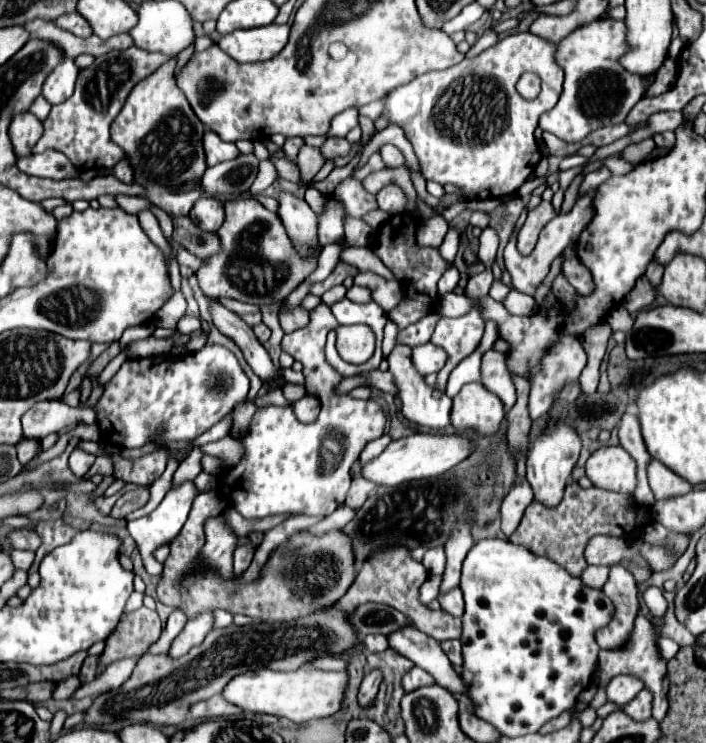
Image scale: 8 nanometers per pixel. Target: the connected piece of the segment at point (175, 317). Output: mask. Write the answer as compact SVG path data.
M177 291L159 311L157 311L157 327L163 327L163 329L175 329L177 327L177 321L185 315L185 299L181 295L181 291Z

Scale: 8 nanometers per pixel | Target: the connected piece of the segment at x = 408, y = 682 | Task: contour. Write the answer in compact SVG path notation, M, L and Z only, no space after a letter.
M411 667L411 669L403 675L401 683L403 683L405 693L409 693L409 691L415 691L415 689L419 689L419 687L423 687L423 685L431 685L431 683L435 683L435 679L433 679L431 675L427 675L423 669L419 669L419 667Z

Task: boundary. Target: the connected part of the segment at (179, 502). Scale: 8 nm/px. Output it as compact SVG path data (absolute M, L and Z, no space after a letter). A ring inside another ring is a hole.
M187 481L187 483L179 485L179 487L169 489L165 499L159 503L159 507L153 513L149 513L145 517L139 517L139 519L133 519L133 521L127 523L127 529L129 529L131 537L135 539L135 543L137 543L137 549L141 551L144 567L147 573L151 573L151 576L157 576L163 571L163 565L153 558L155 549L159 549L161 545L169 543L171 539L175 539L179 535L181 527L187 521L187 515L189 515L189 509L191 509L191 503L193 503L195 495L197 495L195 485L191 481Z

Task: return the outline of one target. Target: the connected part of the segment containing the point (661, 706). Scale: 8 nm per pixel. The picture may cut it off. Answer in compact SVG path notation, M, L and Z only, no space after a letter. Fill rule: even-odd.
M639 615L635 619L635 625L633 625L633 631L627 639L627 643L623 647L617 647L617 649L601 649L599 651L599 665L601 665L601 679L599 679L599 686L607 687L609 681L615 677L615 675L635 675L637 679L643 681L645 689L651 691L653 695L653 719L657 721L663 721L665 715L667 715L667 689L669 689L669 683L667 683L667 669L665 669L665 663L659 659L659 653L657 653L657 645L655 645L655 625Z

